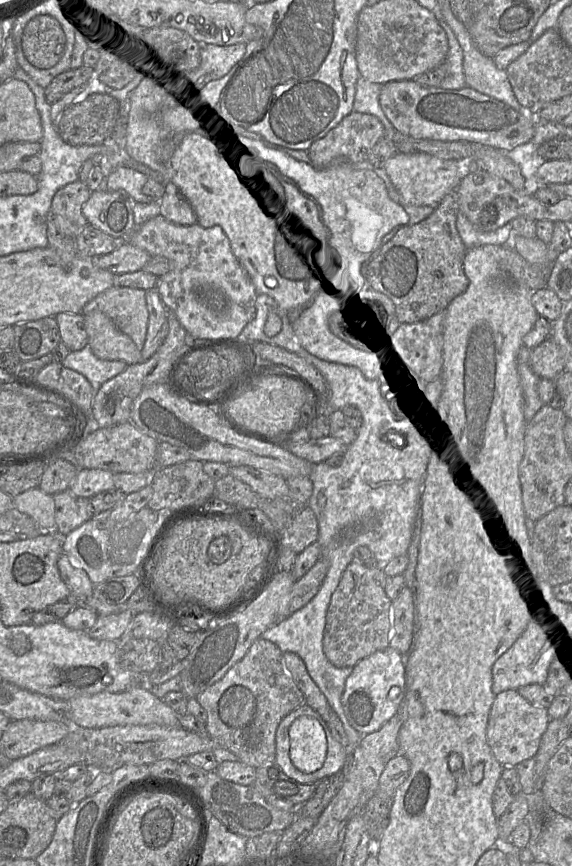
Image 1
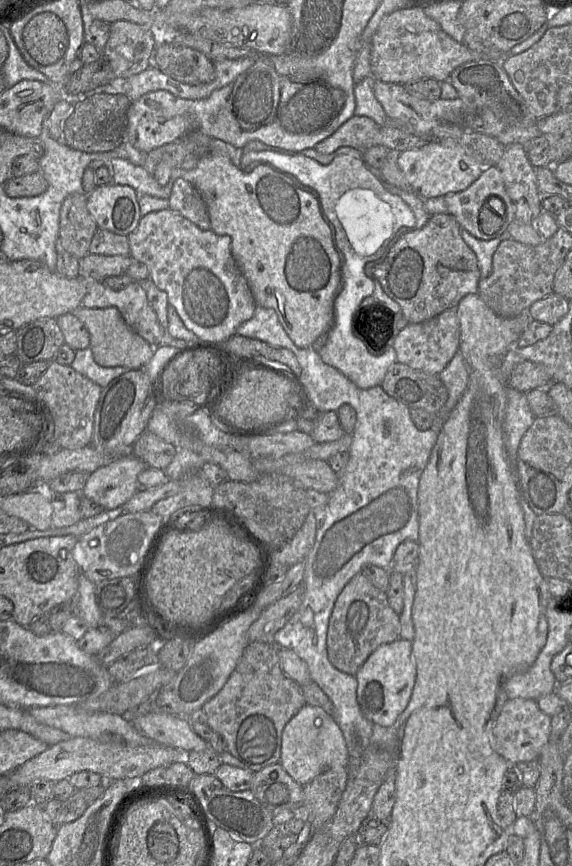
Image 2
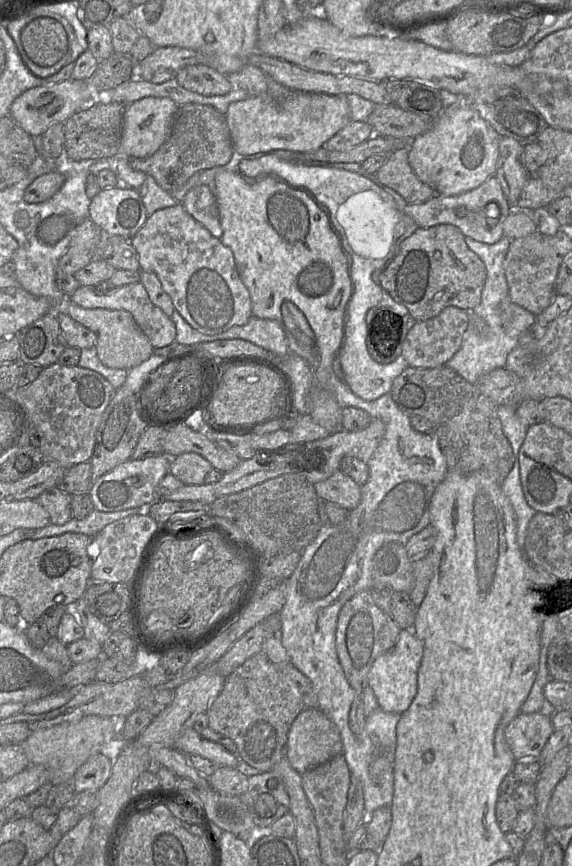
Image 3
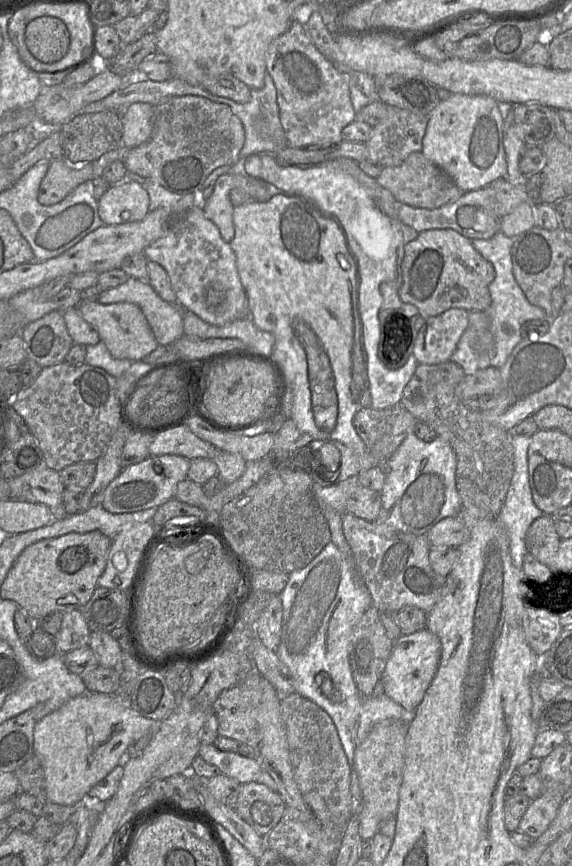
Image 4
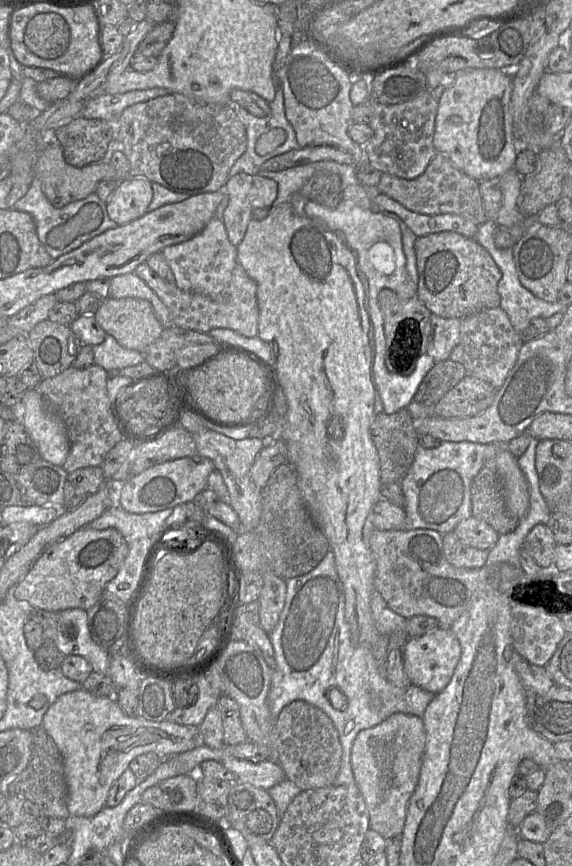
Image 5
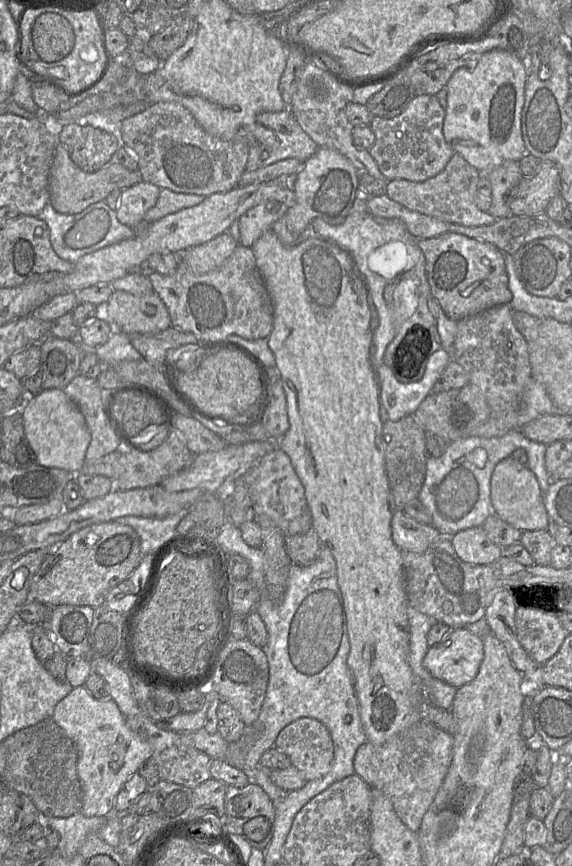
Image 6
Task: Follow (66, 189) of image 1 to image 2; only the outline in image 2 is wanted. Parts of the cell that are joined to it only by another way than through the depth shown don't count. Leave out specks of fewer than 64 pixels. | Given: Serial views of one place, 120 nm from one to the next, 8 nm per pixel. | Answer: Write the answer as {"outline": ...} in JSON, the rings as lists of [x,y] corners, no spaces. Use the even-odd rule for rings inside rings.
{"outline":[[[86,193],[68,195],[60,210],[59,240],[79,260],[89,254],[89,246],[97,224],[87,210]]]}

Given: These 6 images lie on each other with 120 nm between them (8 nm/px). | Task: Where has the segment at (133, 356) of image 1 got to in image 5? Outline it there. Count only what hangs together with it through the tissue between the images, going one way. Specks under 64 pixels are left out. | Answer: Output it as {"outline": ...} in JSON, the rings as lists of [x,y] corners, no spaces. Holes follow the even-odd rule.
{"outline":[[[106,298],[93,316],[121,346],[143,354],[164,330],[151,303],[139,298]]]}

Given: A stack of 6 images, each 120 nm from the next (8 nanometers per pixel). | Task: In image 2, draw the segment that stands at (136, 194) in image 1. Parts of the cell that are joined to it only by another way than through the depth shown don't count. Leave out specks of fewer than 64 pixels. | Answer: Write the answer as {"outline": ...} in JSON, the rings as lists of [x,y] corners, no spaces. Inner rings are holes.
{"outline":[[[112,159],[113,179],[112,183],[117,185],[128,185],[138,195],[149,195],[156,198],[169,198],[173,183],[181,178],[185,170],[175,169],[168,183],[160,186],[153,175],[150,175],[143,166],[136,166],[127,159]]]}

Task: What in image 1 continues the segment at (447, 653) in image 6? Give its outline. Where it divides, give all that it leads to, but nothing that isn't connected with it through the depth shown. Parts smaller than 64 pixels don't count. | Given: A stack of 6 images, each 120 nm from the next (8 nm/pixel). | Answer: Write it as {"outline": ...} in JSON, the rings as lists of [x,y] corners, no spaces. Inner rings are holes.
{"outline":[[[387,647],[360,660],[348,676],[341,702],[350,724],[361,734],[378,731],[398,711],[406,692],[405,655]]]}

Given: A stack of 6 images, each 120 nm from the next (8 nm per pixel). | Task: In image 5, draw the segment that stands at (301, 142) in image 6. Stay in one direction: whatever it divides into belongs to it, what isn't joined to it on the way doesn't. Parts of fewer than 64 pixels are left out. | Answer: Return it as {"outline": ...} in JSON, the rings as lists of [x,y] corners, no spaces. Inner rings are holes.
{"outline":[[[274,80],[273,84],[275,98],[269,102],[270,114],[265,117],[254,116],[237,103],[232,103],[232,108],[246,129],[246,150],[231,167],[229,171],[230,177],[242,172],[257,174],[261,165],[270,158],[301,148],[296,139],[295,130],[286,118],[282,87],[277,86]]]}

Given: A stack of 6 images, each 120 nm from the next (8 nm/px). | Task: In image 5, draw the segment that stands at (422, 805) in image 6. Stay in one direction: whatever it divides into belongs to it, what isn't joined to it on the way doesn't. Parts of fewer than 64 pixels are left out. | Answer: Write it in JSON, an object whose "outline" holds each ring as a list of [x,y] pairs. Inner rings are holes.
{"outline":[[[402,712],[360,731],[354,741],[352,769],[369,811],[370,829],[385,839],[402,835],[409,801],[419,781],[425,745],[422,717]]]}

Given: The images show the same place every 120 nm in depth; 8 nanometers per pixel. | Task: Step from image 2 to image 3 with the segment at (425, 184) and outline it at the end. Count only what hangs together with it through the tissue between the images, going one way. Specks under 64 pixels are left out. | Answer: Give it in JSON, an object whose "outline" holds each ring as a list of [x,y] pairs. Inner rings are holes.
{"outline":[[[460,99],[458,103],[443,108],[432,127],[414,138],[409,148],[408,162],[419,180],[433,188],[437,195],[457,196],[480,186],[495,175],[500,137],[470,104]]]}

